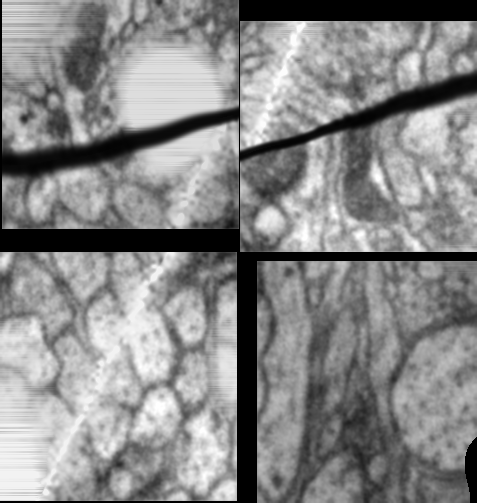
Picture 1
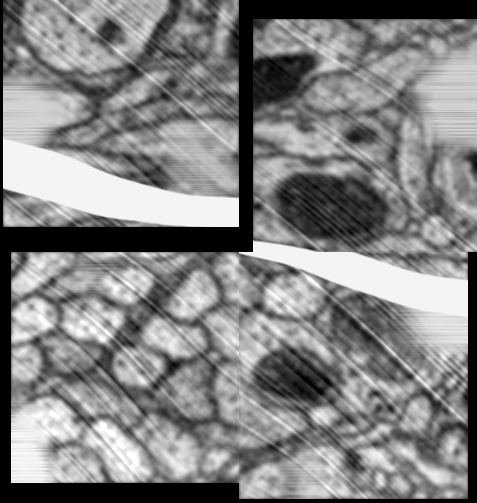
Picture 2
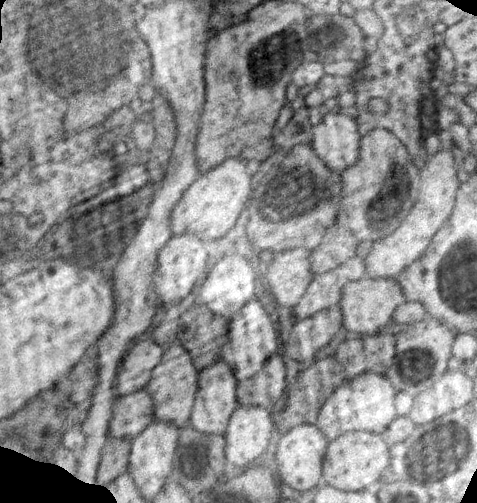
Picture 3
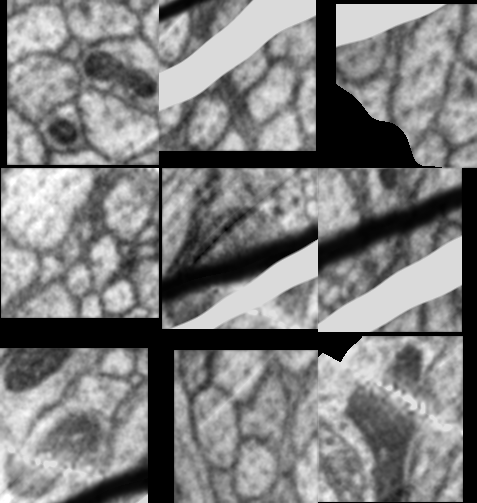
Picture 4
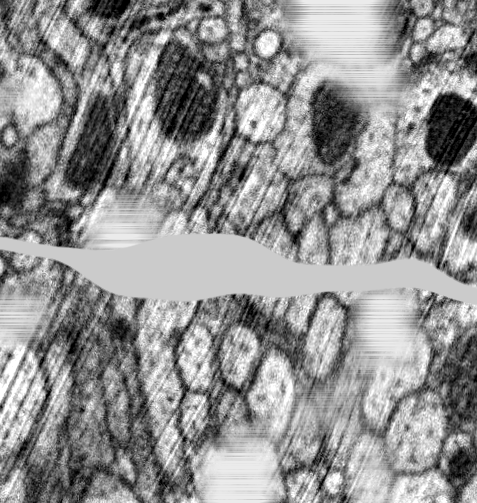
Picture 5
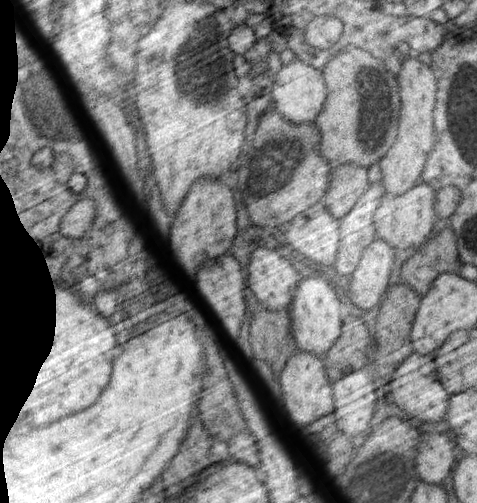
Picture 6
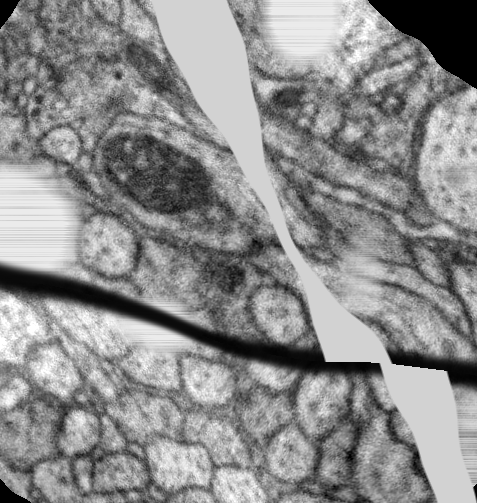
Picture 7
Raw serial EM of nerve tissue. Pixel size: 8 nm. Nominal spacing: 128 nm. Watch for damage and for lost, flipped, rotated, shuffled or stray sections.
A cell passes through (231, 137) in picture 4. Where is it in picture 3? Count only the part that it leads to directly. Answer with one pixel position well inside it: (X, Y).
(249, 343)

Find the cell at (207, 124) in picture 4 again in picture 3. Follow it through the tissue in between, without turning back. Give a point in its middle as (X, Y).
(229, 287)

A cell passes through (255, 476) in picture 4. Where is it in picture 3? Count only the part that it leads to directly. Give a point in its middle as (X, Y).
(250, 429)

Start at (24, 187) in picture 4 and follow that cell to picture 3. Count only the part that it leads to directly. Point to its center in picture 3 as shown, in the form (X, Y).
(438, 185)

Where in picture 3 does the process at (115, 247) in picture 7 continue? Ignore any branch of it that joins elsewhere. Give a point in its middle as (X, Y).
(336, 139)

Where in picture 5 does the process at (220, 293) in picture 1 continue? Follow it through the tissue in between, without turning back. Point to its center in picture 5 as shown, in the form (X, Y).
(193, 353)

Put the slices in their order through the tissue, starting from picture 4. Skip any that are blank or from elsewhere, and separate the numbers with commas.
4, 2, 7, 1, 5, 6, 3

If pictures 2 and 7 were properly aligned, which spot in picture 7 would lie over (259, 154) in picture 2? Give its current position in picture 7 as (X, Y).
(288, 159)

